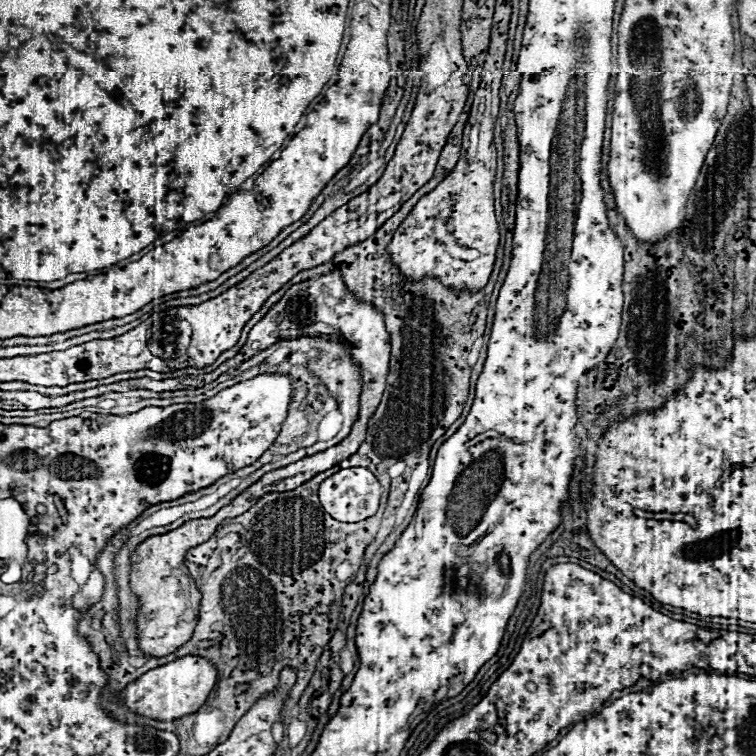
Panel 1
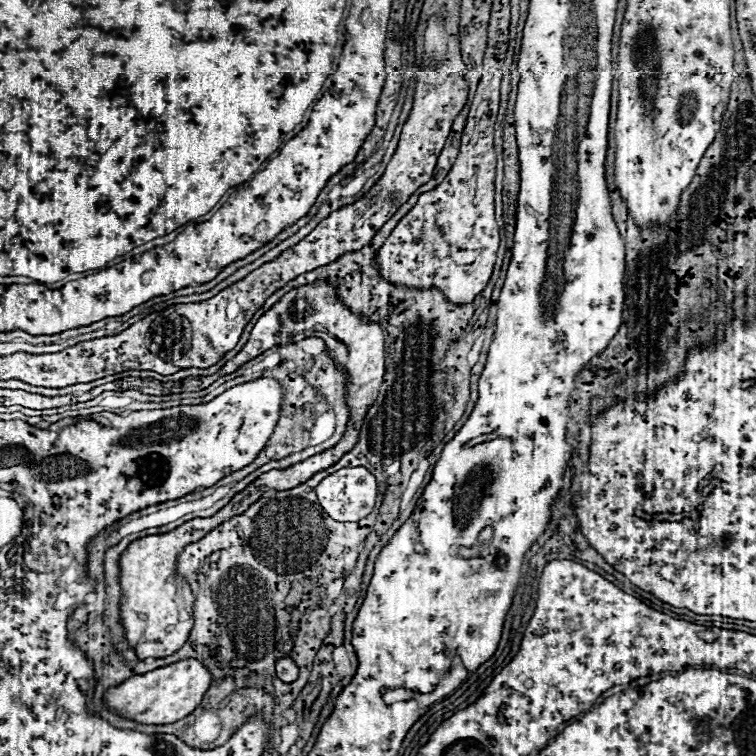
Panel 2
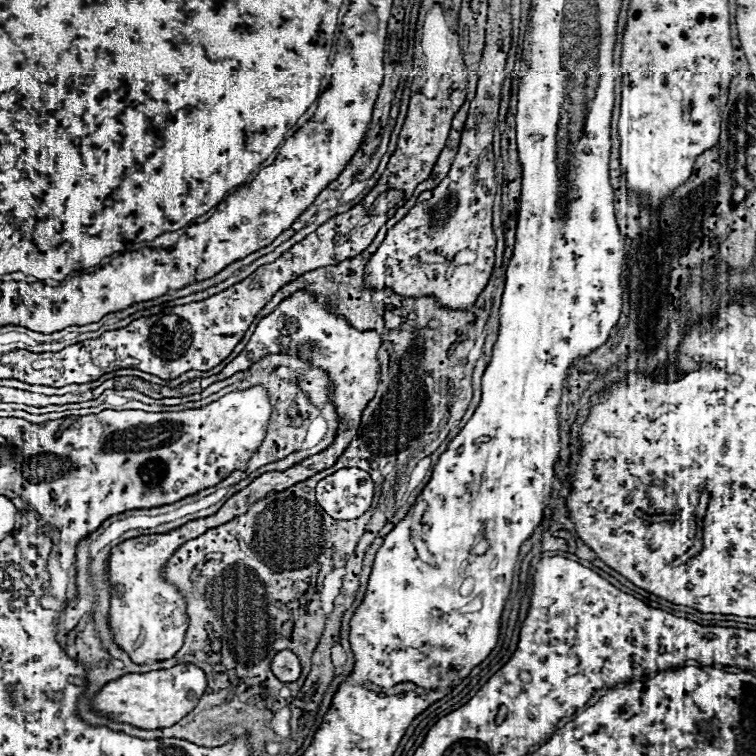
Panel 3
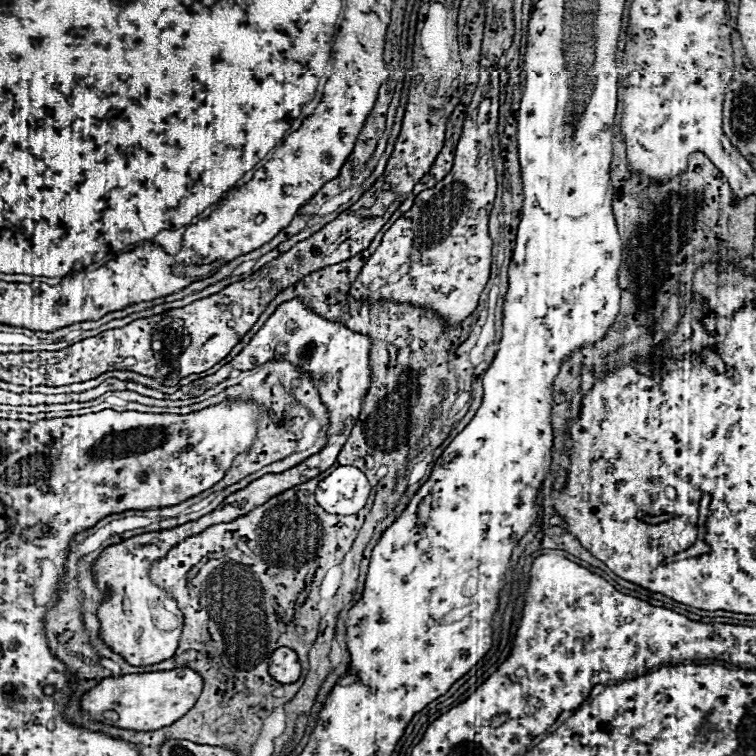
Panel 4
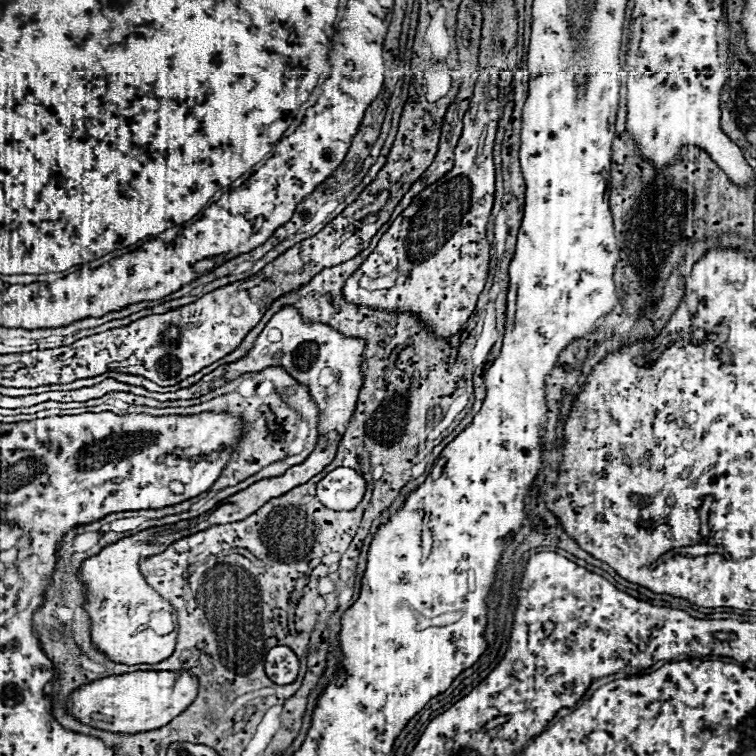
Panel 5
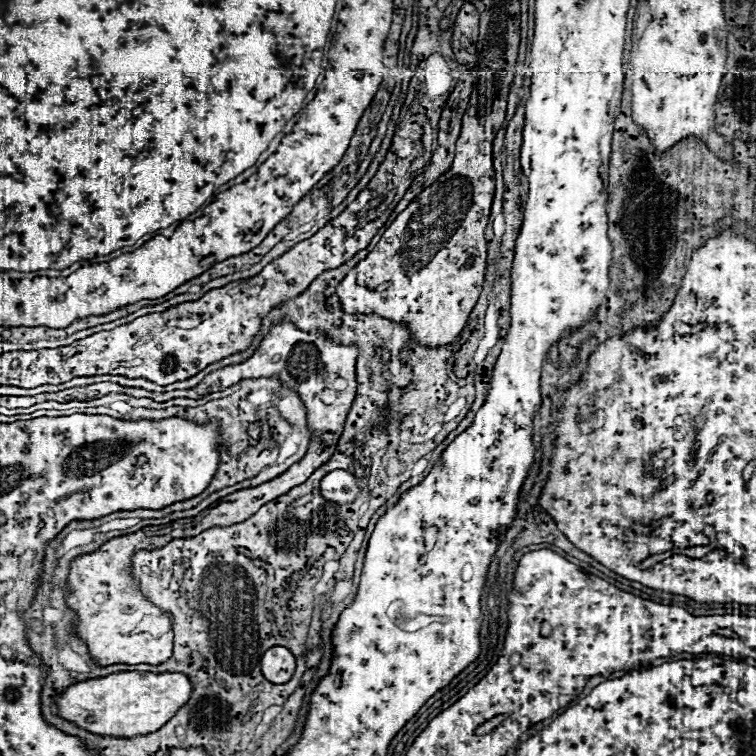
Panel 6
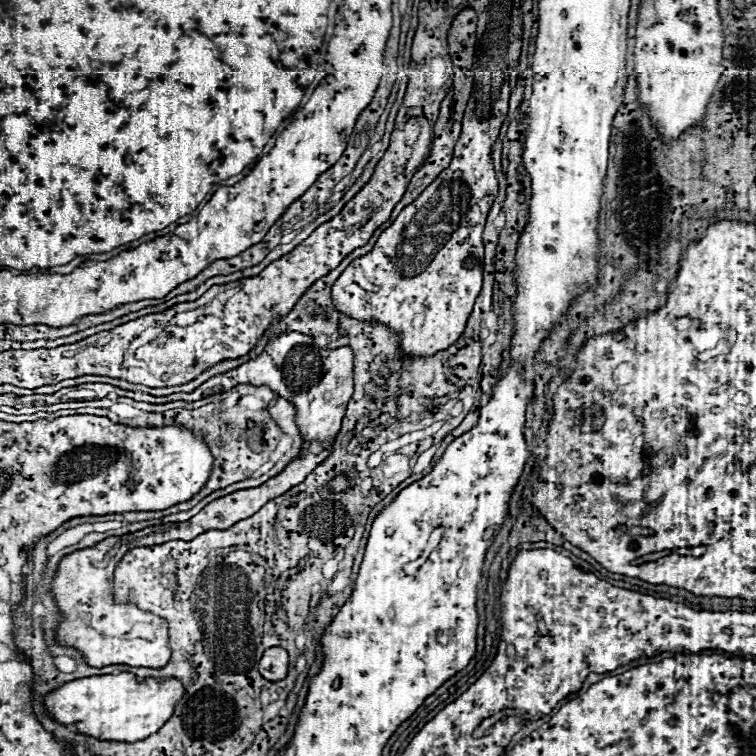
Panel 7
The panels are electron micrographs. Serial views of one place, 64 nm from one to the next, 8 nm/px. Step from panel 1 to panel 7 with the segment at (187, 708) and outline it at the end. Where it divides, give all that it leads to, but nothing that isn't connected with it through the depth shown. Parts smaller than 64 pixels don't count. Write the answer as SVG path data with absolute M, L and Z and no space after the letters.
M120 672L120 674L106 674L106 676L90 676L80 678L62 684L54 692L50 692L44 698L46 710L52 718L58 718L58 722L70 726L74 724L76 730L82 730L82 734L90 734L94 738L106 738L116 742L136 742L142 738L148 738L150 734L158 732L164 722L174 714L176 704L184 698L184 684L178 678L144 678L140 680L132 672Z

